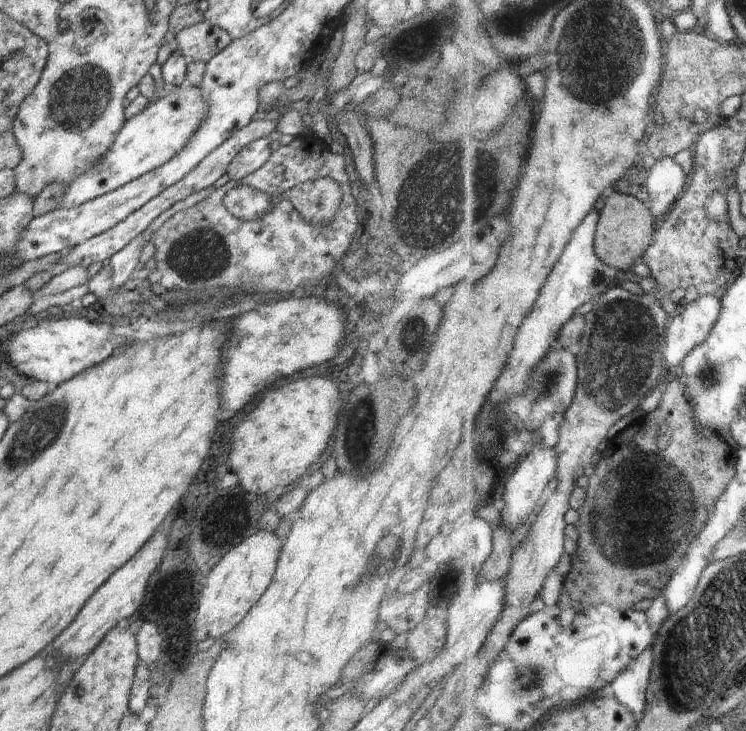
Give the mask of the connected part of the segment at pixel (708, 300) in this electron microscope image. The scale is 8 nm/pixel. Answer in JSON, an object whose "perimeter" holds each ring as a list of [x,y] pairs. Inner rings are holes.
{"perimeter":[[[702,296],[688,310],[676,316],[668,330],[668,348],[666,360],[670,368],[680,366],[686,356],[692,353],[696,346],[704,344],[712,334],[722,312],[722,300],[718,296]]]}

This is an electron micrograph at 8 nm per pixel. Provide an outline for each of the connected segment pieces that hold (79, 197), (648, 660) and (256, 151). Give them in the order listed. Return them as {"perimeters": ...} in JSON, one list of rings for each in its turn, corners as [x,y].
{"perimeters":[[[[178,87],[167,96],[160,95],[143,112],[125,120],[122,131],[116,136],[109,152],[101,159],[101,164],[66,186],[62,198],[57,200],[58,208],[69,209],[89,202],[163,166],[189,144],[190,138],[206,119],[208,108],[199,87]]],[[[648,648],[638,660],[614,682],[614,694],[630,704],[634,708],[634,714],[644,712],[646,708],[646,698],[648,698],[648,686],[652,678],[652,668],[654,668],[654,652]]],[[[263,137],[250,142],[245,148],[242,148],[226,168],[229,179],[244,179],[256,172],[258,168],[261,168],[272,152],[271,142],[268,137]]]]}

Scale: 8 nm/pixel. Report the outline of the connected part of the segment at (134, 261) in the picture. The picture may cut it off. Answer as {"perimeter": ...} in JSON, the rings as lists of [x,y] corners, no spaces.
{"perimeter":[[[142,232],[109,258],[109,264],[113,268],[112,292],[118,292],[130,280],[129,278],[133,275],[141,258],[141,250],[149,243],[150,241]]]}

